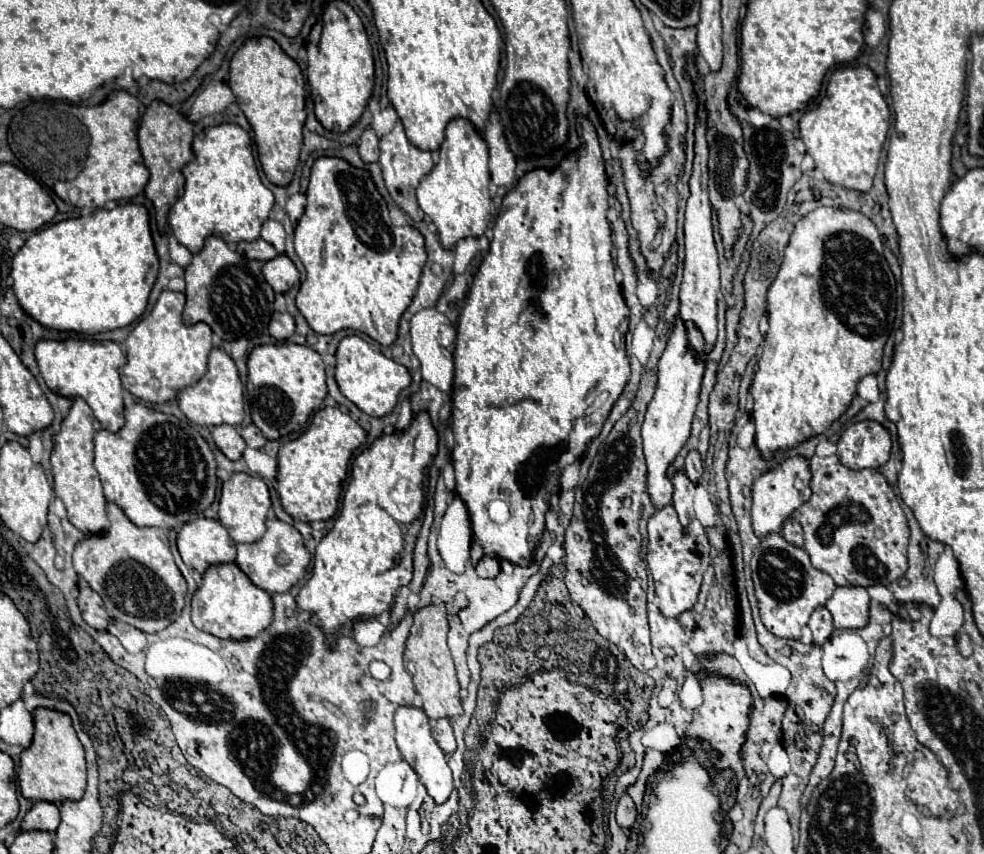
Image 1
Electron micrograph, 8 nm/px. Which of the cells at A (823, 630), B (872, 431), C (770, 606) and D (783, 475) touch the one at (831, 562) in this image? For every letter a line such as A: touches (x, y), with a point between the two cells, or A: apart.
A: apart
B: touches (852, 468)
C: touches (819, 569)
D: touches (809, 488)

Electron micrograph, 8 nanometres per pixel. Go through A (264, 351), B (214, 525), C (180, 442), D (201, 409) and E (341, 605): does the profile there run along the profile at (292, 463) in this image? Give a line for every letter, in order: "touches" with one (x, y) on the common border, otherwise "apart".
A: touches (310, 417)
B: apart
C: apart
D: apart
E: touches (349, 474)

